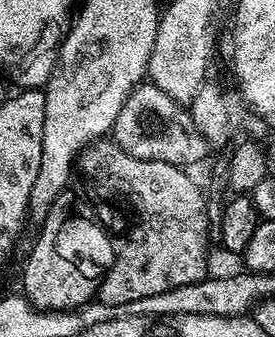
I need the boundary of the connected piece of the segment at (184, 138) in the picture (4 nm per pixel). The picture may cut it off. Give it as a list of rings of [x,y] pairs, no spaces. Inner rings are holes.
[[[140,83],[131,90],[115,120],[113,137],[119,140],[124,154],[134,155],[142,161],[170,161],[182,166],[190,157],[195,161],[205,160],[209,152],[207,140],[191,122],[190,112],[150,83]]]

